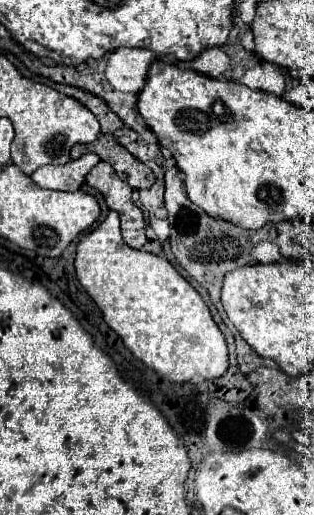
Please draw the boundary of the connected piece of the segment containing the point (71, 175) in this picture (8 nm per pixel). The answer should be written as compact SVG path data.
M87 153L75 161L69 161L65 165L43 165L39 167L31 179L45 187L45 189L55 189L55 191L77 191L87 173L99 163L101 159L95 153Z

